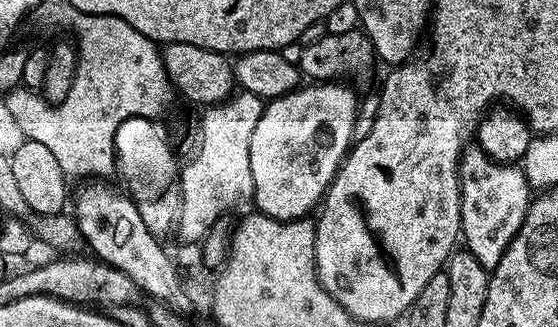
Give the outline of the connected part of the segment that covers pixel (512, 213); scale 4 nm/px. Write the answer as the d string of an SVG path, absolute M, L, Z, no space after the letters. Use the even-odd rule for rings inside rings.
M469 145L464 148L460 156L460 218L462 220L462 239L476 256L482 261L482 265L489 269L502 261L502 253L514 241L518 229L522 229L522 221L528 212L530 202L530 188L524 176L523 166L515 163L497 163L487 155L479 145Z

